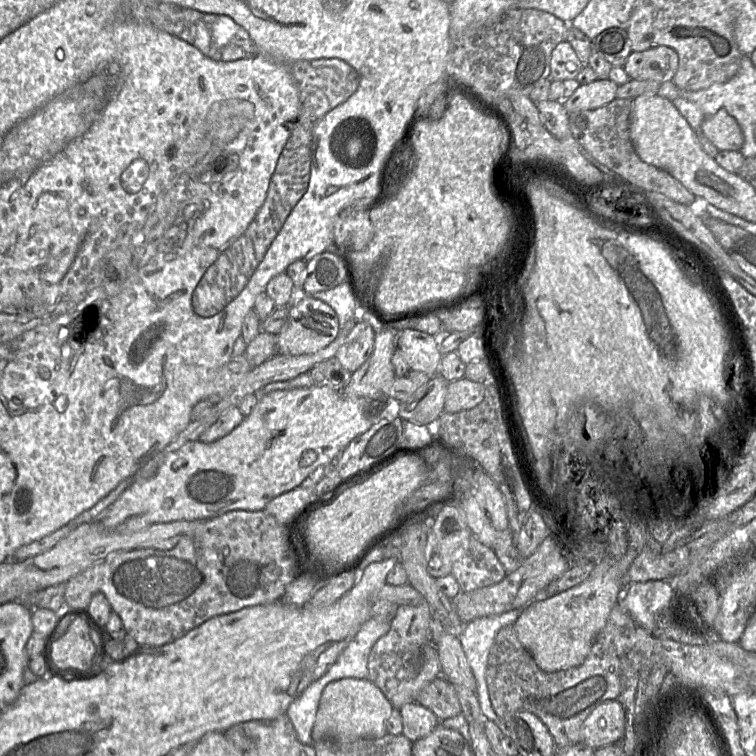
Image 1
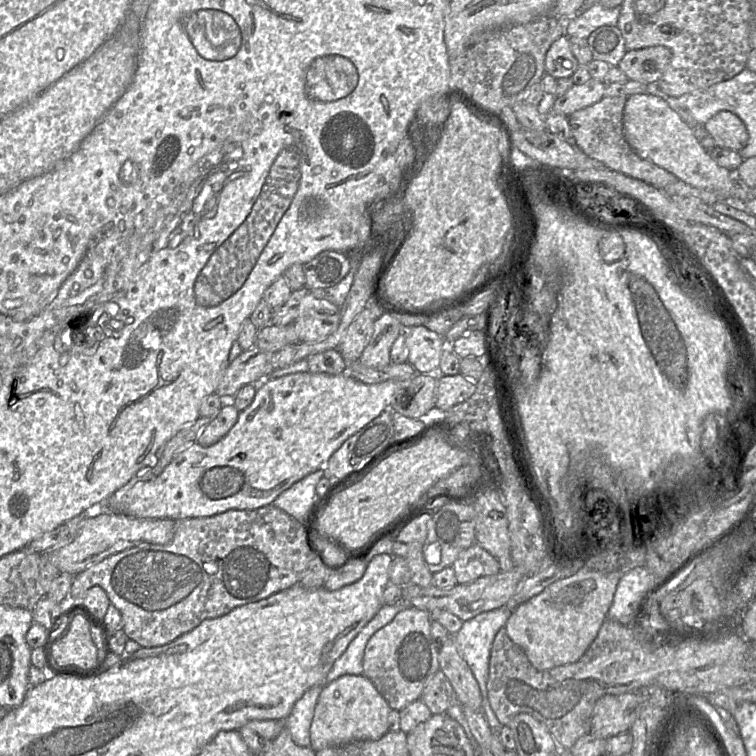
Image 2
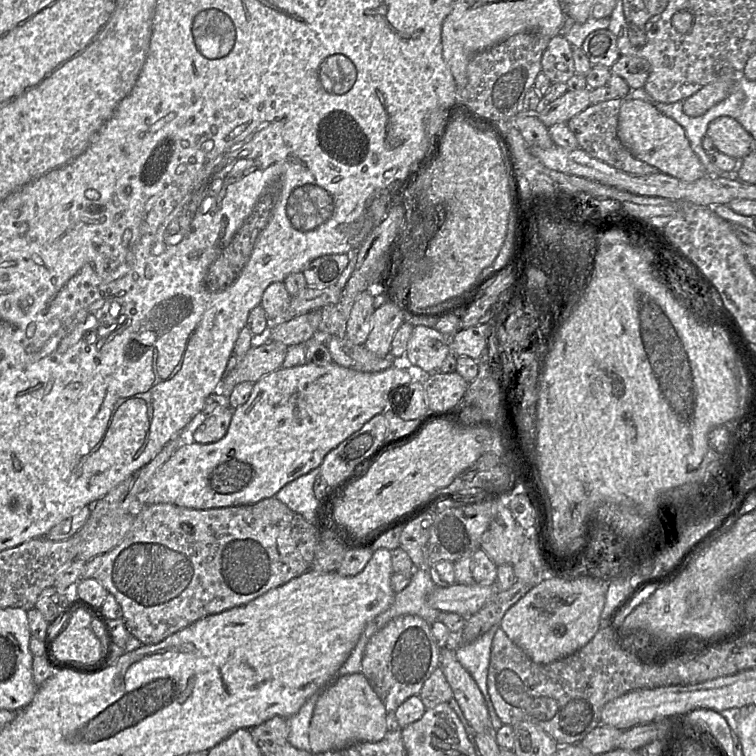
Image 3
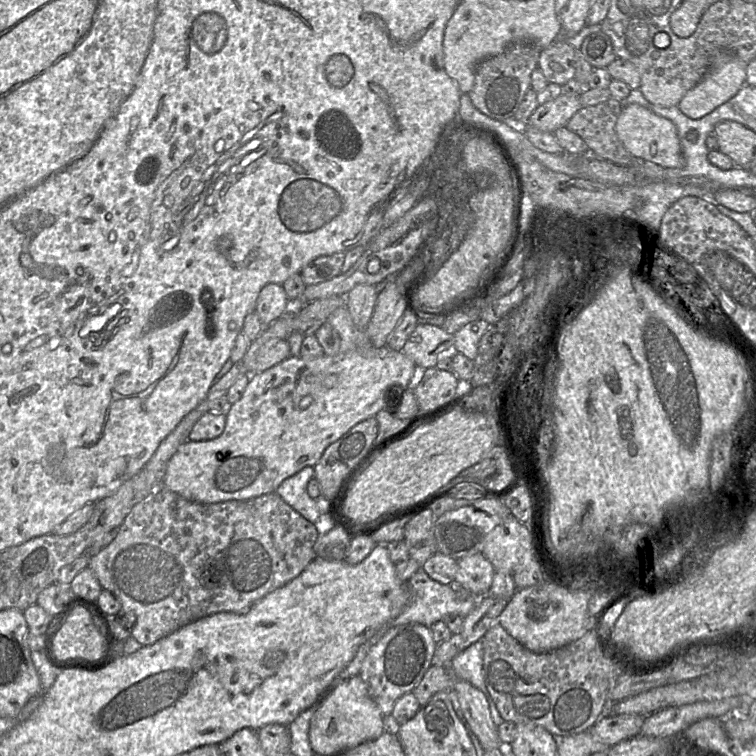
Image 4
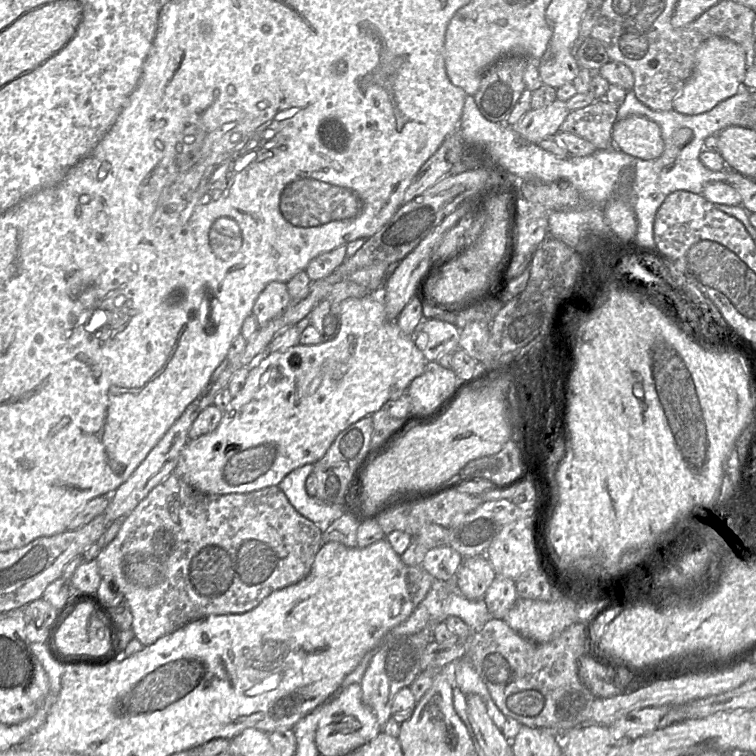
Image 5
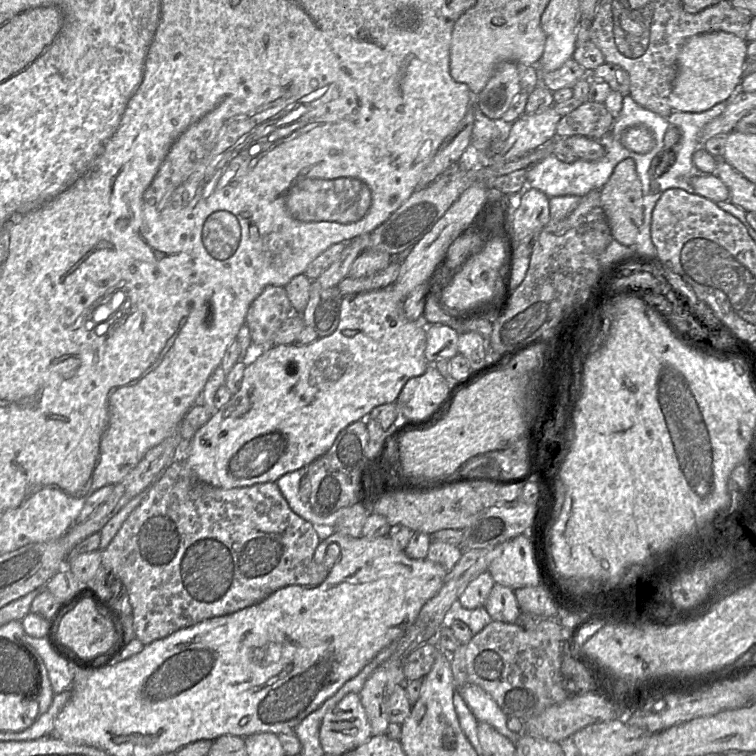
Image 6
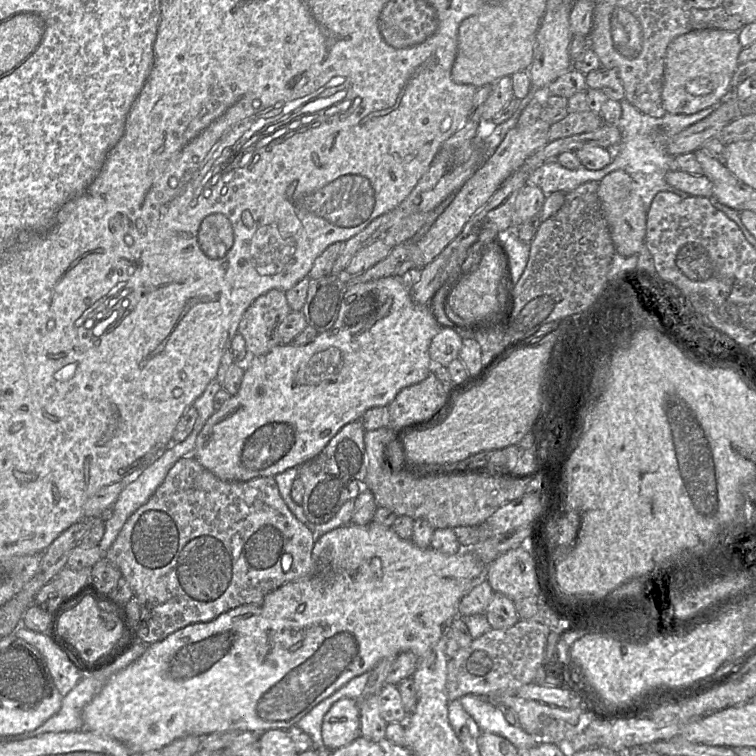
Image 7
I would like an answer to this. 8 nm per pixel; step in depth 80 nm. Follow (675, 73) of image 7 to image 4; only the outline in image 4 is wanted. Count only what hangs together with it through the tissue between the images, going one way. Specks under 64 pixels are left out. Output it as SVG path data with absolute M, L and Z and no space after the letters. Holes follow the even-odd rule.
M721 54L696 86L678 103L683 114L699 119L734 97L746 84L748 64L735 54Z

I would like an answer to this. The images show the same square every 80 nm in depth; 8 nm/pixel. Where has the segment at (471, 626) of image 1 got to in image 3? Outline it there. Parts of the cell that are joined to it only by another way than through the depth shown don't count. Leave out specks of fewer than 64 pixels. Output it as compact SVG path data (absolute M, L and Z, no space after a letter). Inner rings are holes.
M493 626L474 642L458 645L455 649L457 661L471 675L484 697L494 731L497 731L503 723L498 718L488 693L487 674L492 640L498 627Z

